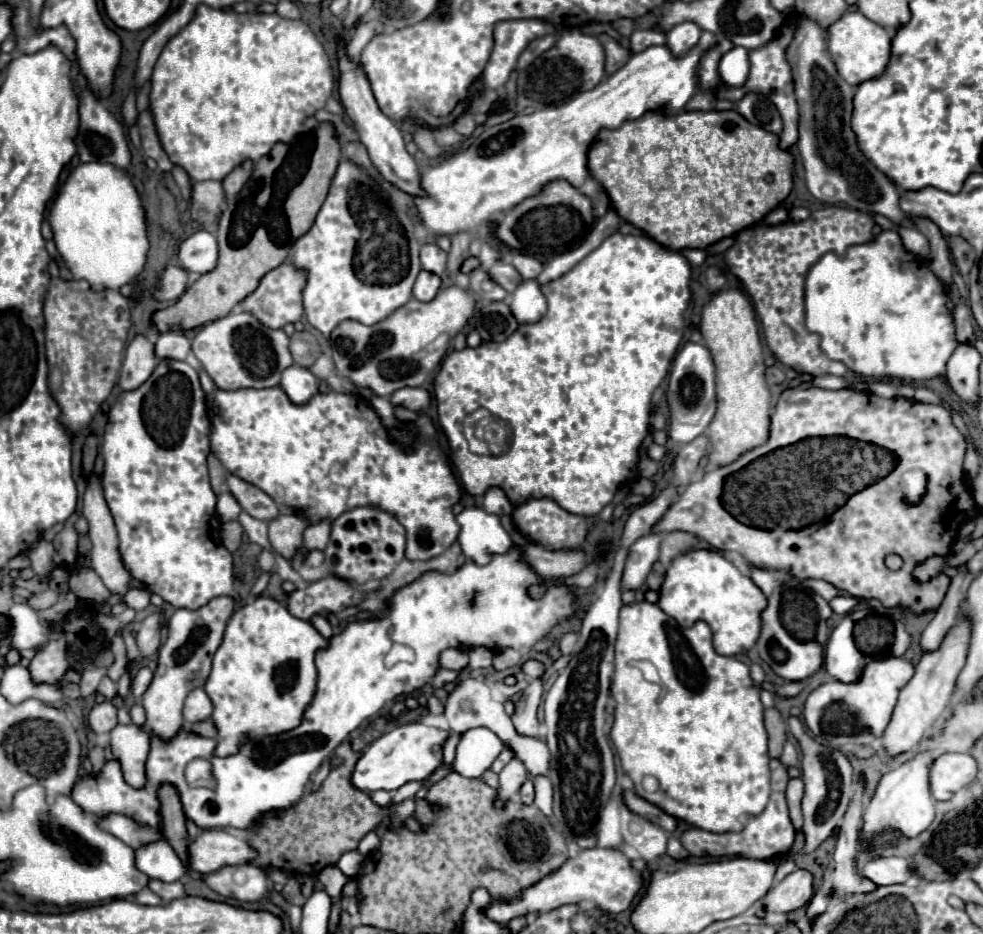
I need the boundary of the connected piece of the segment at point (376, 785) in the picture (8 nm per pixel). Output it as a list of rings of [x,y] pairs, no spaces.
[[[407,723],[395,727],[393,731],[381,735],[377,741],[363,749],[351,775],[353,787],[365,793],[373,793],[379,789],[395,791],[409,781],[421,781],[429,777],[441,765],[441,749],[447,737],[447,731],[423,723]]]

